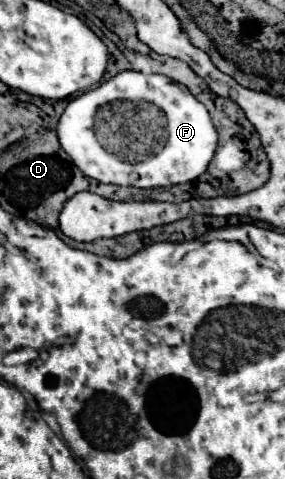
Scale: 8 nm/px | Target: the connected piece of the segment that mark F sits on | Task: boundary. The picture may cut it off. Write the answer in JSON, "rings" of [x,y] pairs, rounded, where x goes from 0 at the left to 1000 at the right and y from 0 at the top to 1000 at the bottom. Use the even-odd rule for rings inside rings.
{"rings":[[[425,148],[347,182],[249,207],[207,248],[200,278],[214,307],[305,370],[354,382],[460,386],[495,395],[593,390],[691,374],[726,353],[761,307],[761,269],[726,223],[691,211],[649,177],[600,169],[579,157],[509,157],[488,148]],[[389,211],[509,211],[544,223],[481,223],[481,215],[439,223]],[[361,219],[375,228],[404,219],[389,248],[354,253],[347,223]],[[551,288],[565,288],[554,294],[565,315],[551,315]],[[382,315],[404,324],[382,324]]]}

